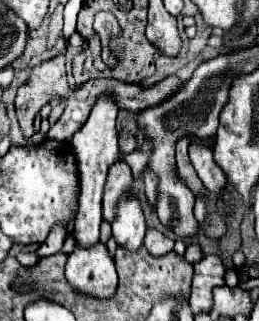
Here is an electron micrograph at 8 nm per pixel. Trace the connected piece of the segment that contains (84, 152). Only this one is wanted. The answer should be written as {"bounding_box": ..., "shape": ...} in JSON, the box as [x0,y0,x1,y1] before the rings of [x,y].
{"bounding_box":[71,93,152,247],"shape":[[[101,93],[91,109],[91,115],[87,123],[73,135],[71,147],[73,155],[79,165],[79,175],[81,175],[81,195],[79,195],[79,211],[73,223],[73,237],[77,247],[93,247],[99,241],[99,227],[101,227],[101,199],[103,199],[103,185],[107,177],[107,169],[115,161],[125,161],[132,171],[134,178],[138,178],[148,164],[152,154],[152,142],[144,140],[142,145],[129,154],[119,153],[117,145],[117,129],[115,129],[115,119],[117,119],[117,103],[113,93]]]}

